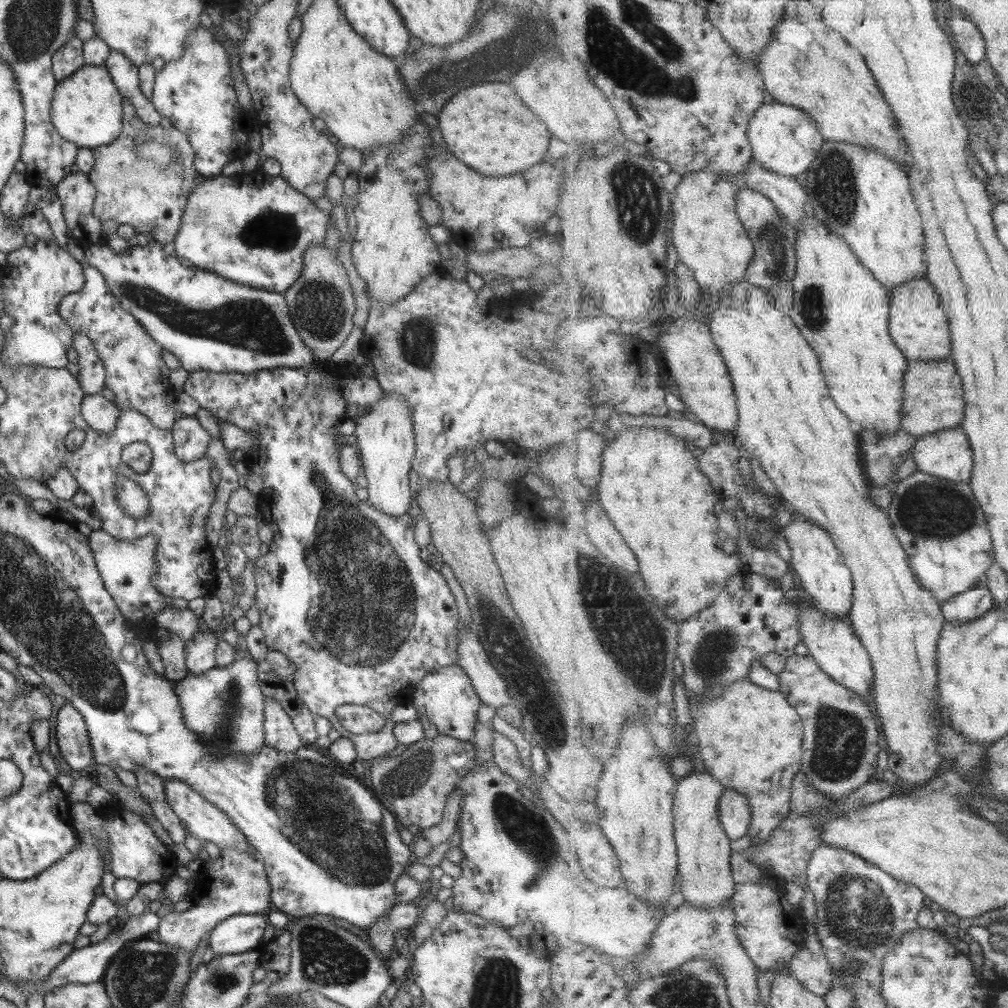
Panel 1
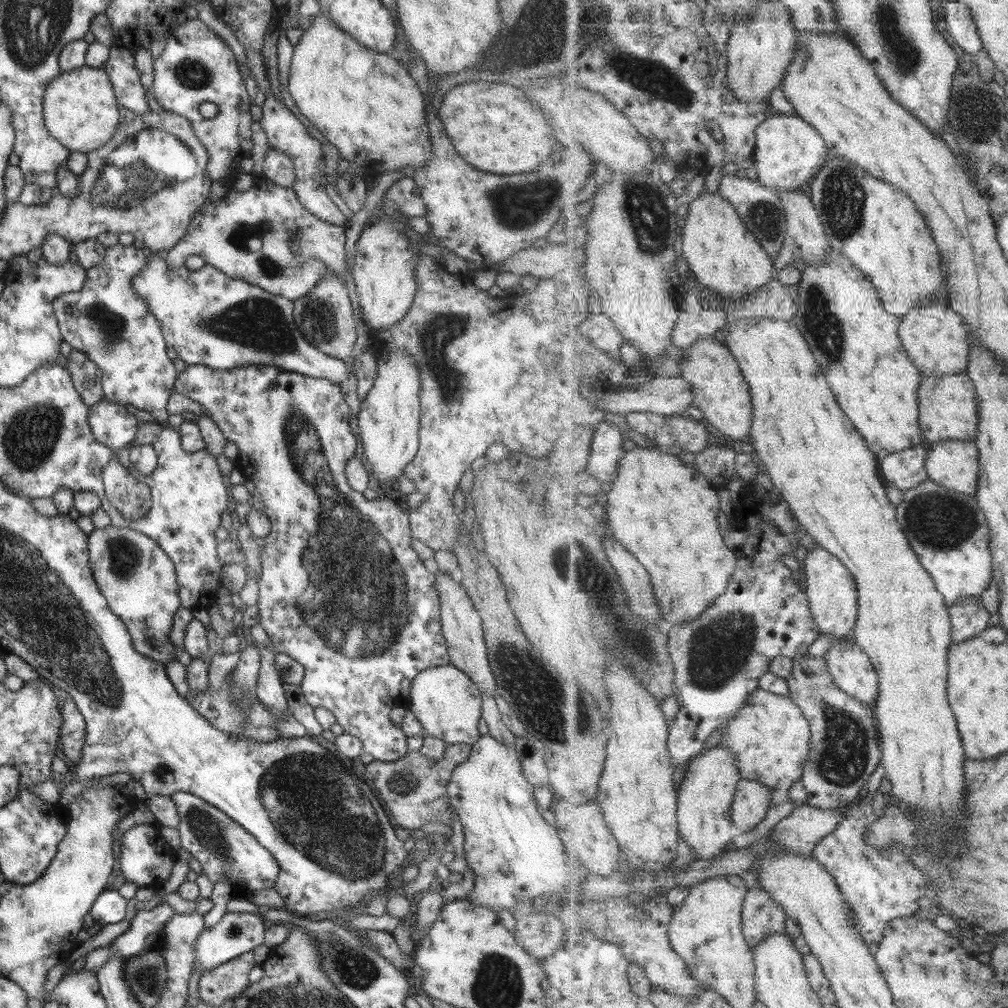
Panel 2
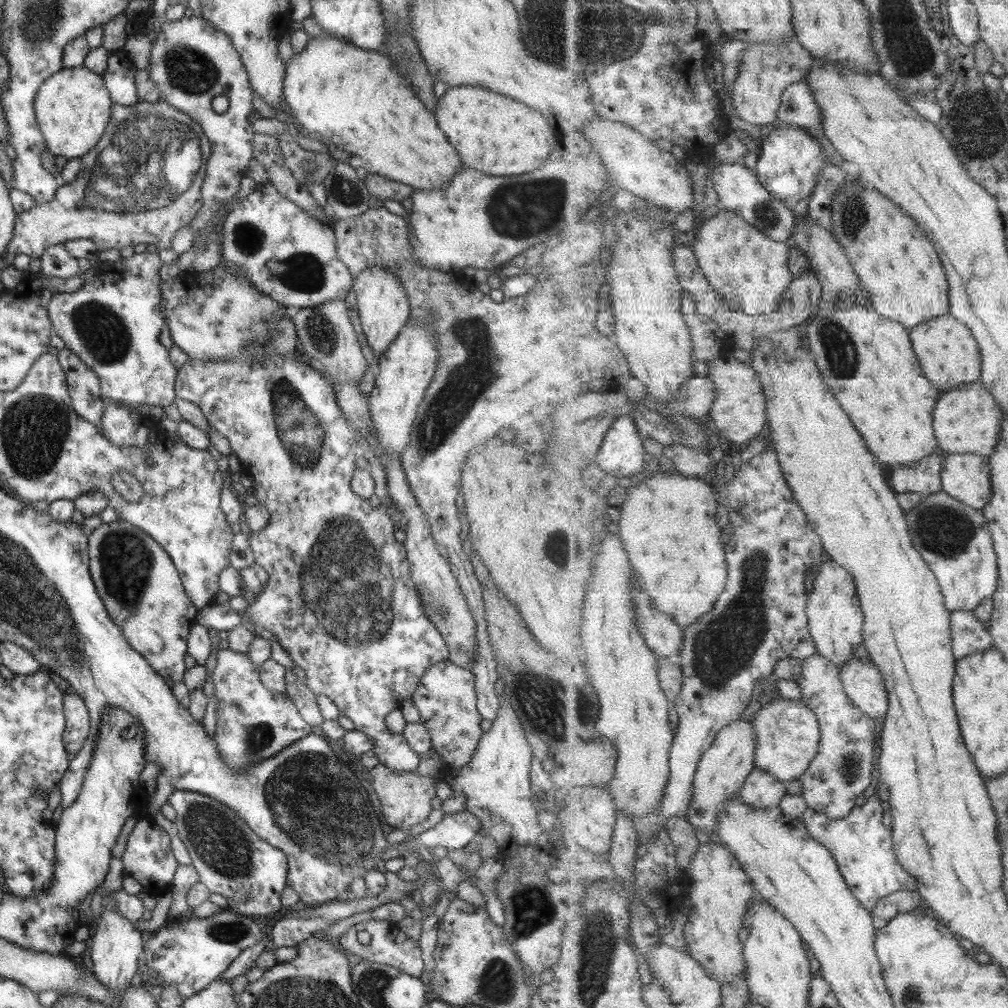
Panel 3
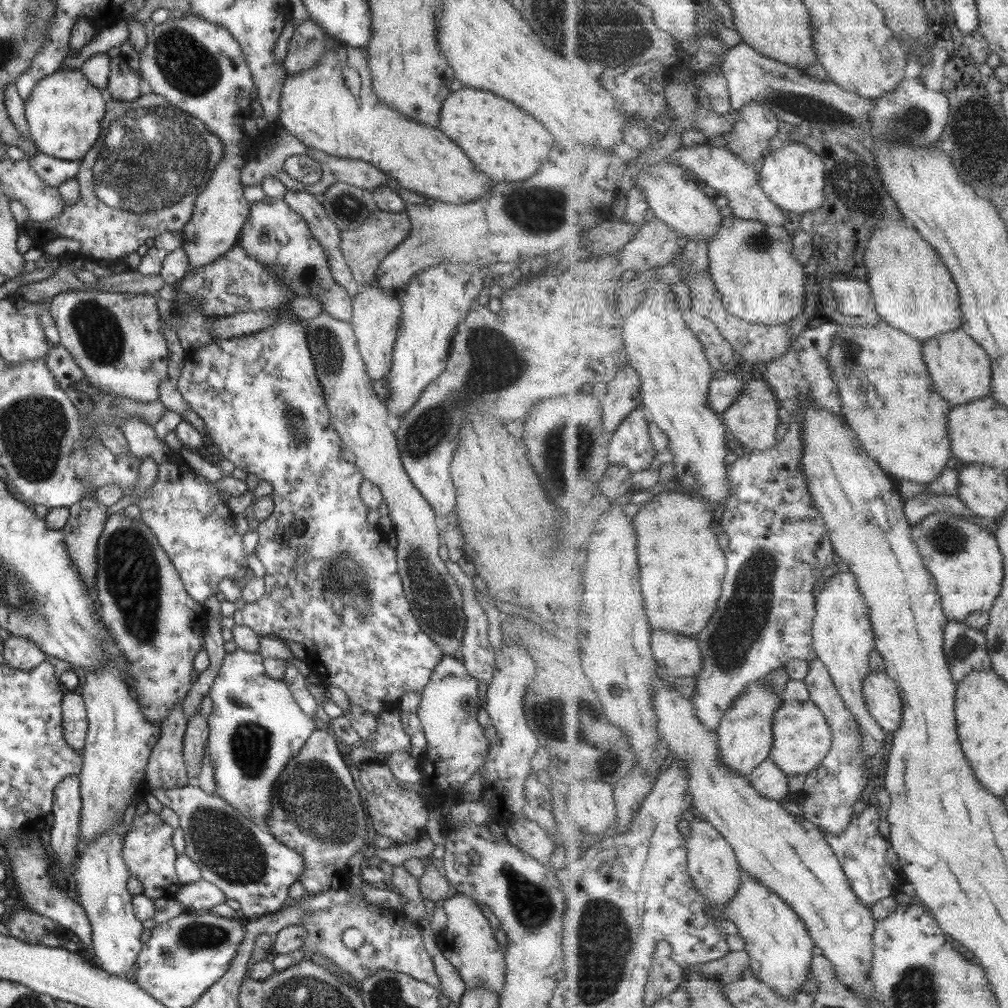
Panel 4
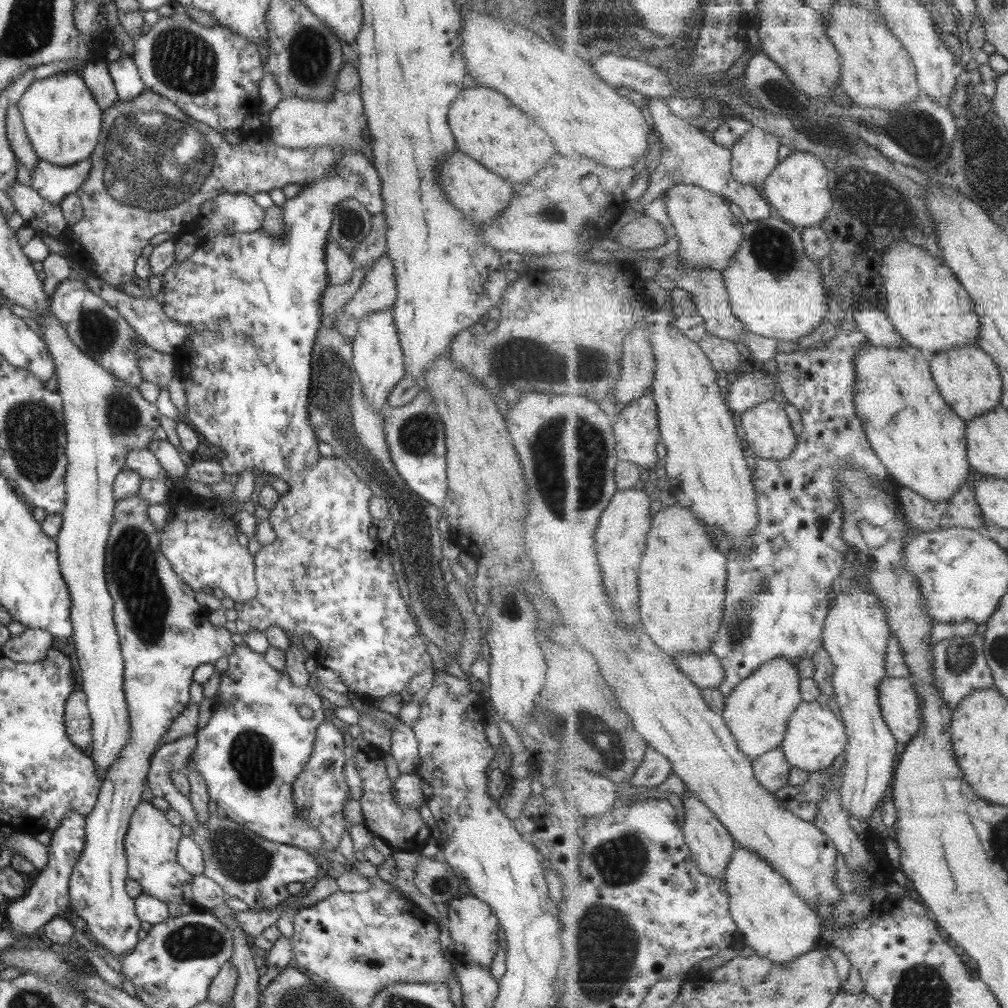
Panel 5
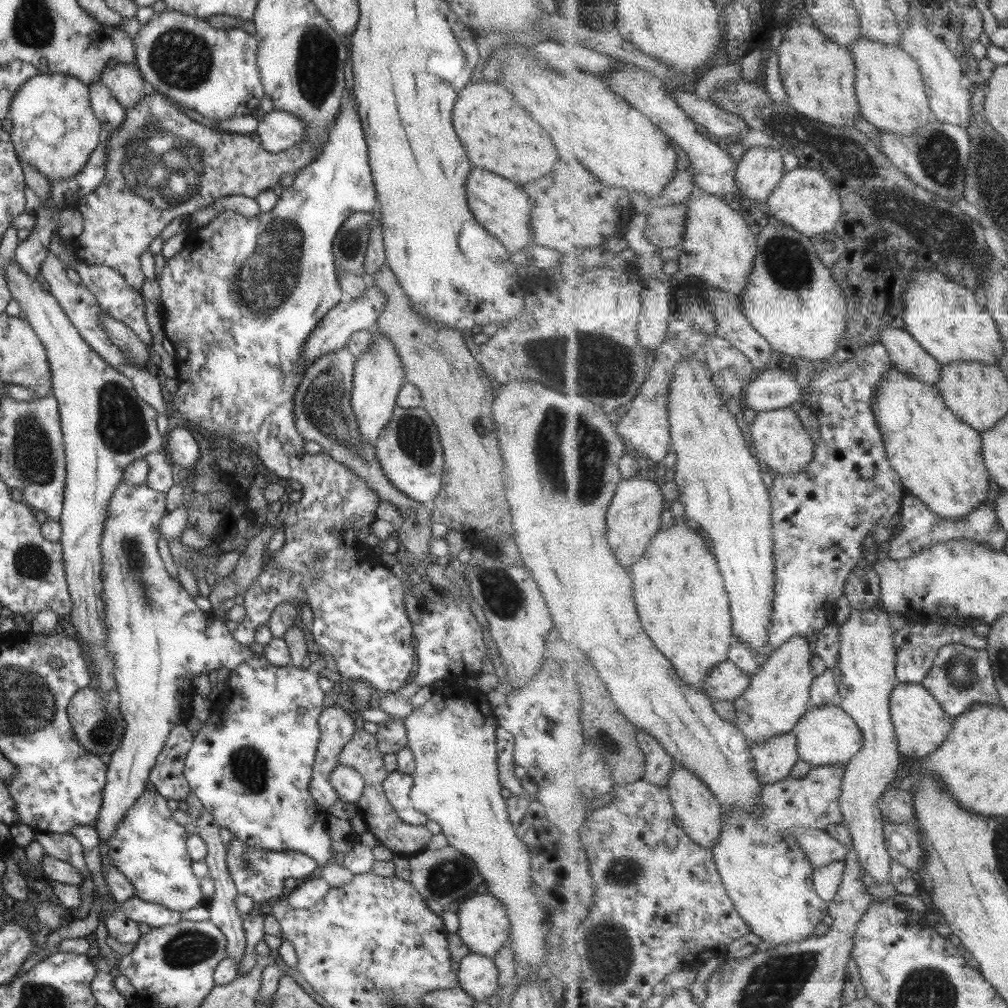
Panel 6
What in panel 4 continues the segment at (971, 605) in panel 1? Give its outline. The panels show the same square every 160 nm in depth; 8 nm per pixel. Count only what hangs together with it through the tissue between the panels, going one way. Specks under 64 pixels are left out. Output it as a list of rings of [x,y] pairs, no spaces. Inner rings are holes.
[[[948,621],[944,651],[956,684],[973,671],[992,668],[988,638],[965,621]]]

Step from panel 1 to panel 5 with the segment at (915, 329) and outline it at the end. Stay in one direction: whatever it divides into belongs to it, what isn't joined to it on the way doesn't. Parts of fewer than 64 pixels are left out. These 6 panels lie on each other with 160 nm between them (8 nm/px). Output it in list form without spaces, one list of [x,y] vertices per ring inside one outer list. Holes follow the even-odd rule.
[[[966,344],[960,347],[934,354],[930,361],[930,369],[944,399],[961,418],[968,421],[1001,405],[1004,382],[1000,368],[979,346]]]

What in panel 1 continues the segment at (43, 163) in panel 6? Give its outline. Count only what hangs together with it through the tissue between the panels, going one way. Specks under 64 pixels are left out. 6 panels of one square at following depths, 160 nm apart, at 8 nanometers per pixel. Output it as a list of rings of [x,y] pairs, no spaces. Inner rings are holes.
[[[83,65],[58,82],[53,90],[50,119],[61,138],[88,149],[106,145],[119,136],[122,129],[122,97],[102,66]]]

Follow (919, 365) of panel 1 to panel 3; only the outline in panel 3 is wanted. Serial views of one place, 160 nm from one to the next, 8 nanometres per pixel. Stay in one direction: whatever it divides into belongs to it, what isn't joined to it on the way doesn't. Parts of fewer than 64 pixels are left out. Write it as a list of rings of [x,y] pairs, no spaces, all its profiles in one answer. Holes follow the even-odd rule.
[[[981,381],[940,393],[933,411],[939,448],[944,454],[971,453],[989,458],[1001,440],[1005,415],[1000,403]]]

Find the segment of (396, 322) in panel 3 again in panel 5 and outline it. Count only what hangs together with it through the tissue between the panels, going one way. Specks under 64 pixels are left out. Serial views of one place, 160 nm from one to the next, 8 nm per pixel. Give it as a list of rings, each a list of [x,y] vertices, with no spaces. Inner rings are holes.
[[[391,310],[371,312],[361,316],[357,322],[357,332],[352,338],[352,364],[358,380],[361,381],[361,390],[370,409],[379,411],[386,404],[386,396],[391,388],[401,380],[403,371],[403,354],[399,346],[397,330],[395,329]]]

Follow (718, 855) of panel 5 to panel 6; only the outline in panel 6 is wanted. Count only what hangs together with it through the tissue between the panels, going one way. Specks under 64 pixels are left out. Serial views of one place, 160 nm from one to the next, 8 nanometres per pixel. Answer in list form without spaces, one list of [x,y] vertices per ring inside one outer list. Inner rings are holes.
[[[675,764],[673,769],[673,777],[667,785],[670,797],[673,800],[674,810],[677,811],[678,820],[682,822],[685,831],[688,832],[689,838],[693,839],[693,843],[697,843],[701,847],[713,849],[721,837],[722,828],[724,826],[725,810],[721,807],[719,799],[715,797],[713,790],[709,789],[695,772],[685,769],[683,765]]]

